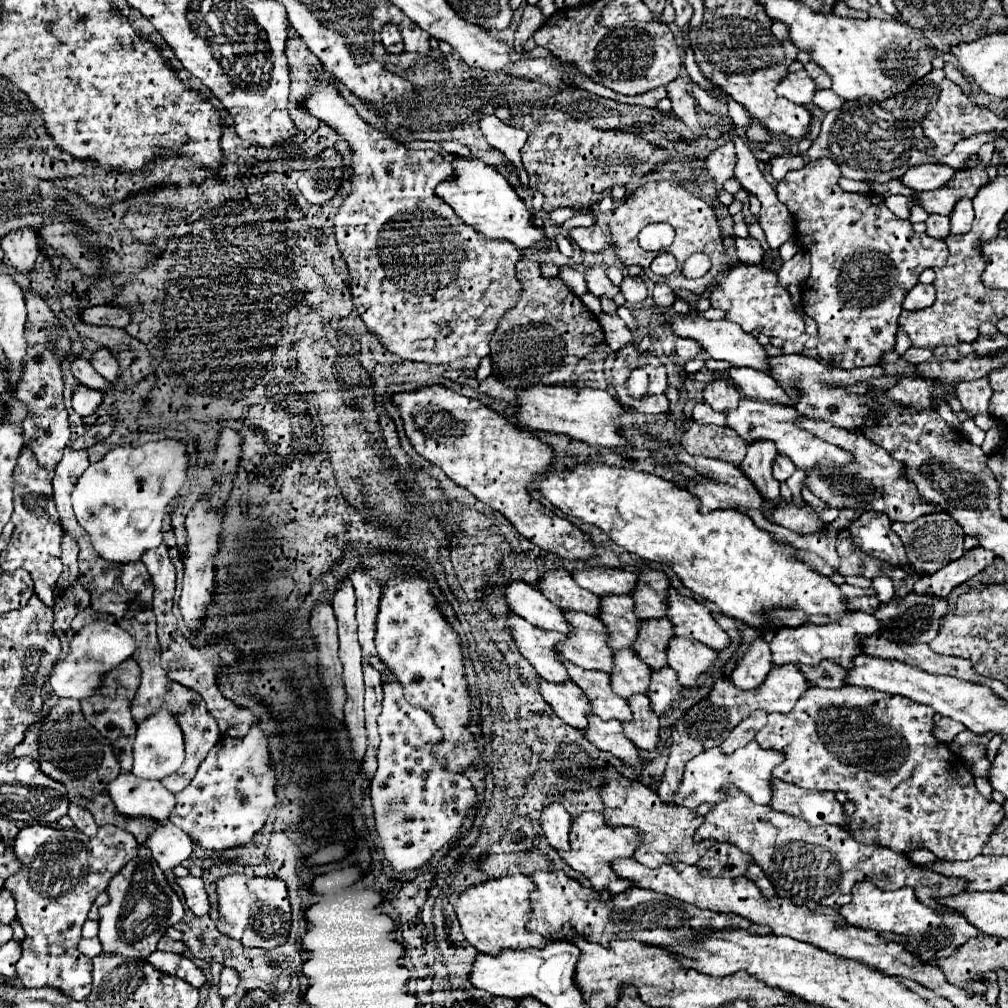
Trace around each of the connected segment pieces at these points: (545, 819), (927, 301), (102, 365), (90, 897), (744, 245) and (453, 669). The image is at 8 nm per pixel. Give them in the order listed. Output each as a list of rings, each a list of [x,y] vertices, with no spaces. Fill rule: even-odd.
[[[551,803],[541,811],[541,829],[553,849],[569,849],[571,815],[561,803]]]
[[[917,283],[909,295],[903,301],[903,309],[905,311],[919,311],[925,307],[931,307],[935,303],[935,287],[933,285],[923,285]]]
[[[105,347],[93,353],[93,357],[91,357],[91,365],[93,365],[93,369],[95,369],[103,379],[107,379],[107,381],[113,381],[113,379],[117,377],[117,369],[119,369],[119,365],[117,365],[115,357],[111,355],[111,351],[107,351]]]
[[[45,825],[23,827],[15,839],[15,855],[23,863],[23,871],[7,879],[17,899],[17,921],[25,929],[25,939],[21,941],[23,955],[17,963],[17,975],[27,989],[31,987],[53,987],[71,999],[85,999],[91,993],[91,969],[93,961],[77,951],[81,939],[81,927],[87,921],[87,913],[95,897],[107,889],[111,877],[121,871],[139,853],[139,843],[135,837],[115,825],[99,827],[95,837],[87,837],[77,829],[55,829]]]
[[[733,237],[733,239],[735,239],[737,257],[741,261],[745,261],[749,265],[760,264],[762,262],[764,250],[757,239],[753,239],[753,237],[749,237],[749,239]]]
[[[409,571],[409,573],[411,575],[407,575],[407,577],[393,577],[387,581],[387,585],[383,585],[383,597],[381,597],[381,607],[379,607],[379,615],[377,615],[375,645],[377,645],[381,661],[387,667],[391,667],[391,671],[401,681],[405,695],[409,695],[409,701],[417,703],[419,707],[425,707],[425,711],[429,711],[433,715],[433,719],[437,719],[437,725],[443,729],[445,739],[441,745],[435,747],[435,755],[439,759],[447,759],[449,771],[463,773],[463,769],[467,769],[475,761],[479,751],[475,747],[477,741],[467,731],[471,697],[467,693],[467,679],[463,673],[463,655],[461,655],[459,637],[453,631],[453,627],[447,623],[447,619],[441,615],[441,611],[437,609],[437,601],[429,591],[427,581],[419,575],[415,575],[413,571]]]

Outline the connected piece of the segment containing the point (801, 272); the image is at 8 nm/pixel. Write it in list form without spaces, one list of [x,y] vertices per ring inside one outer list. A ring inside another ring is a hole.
[[[801,251],[793,259],[787,261],[787,271],[785,269],[779,271],[779,283],[783,287],[787,287],[787,285],[799,285],[799,283],[803,283],[809,277],[809,273],[811,273],[809,253]]]

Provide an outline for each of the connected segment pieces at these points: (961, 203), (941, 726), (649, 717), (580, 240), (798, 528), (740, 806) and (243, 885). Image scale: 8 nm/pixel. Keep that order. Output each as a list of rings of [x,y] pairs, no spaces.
[[[959,199],[957,205],[953,207],[953,213],[949,217],[951,217],[951,233],[953,235],[967,233],[971,229],[973,219],[975,219],[971,199]]]
[[[941,719],[937,725],[935,725],[935,729],[933,729],[933,735],[941,741],[941,743],[945,743],[945,745],[949,745],[951,743],[951,739],[957,735],[957,733],[961,733],[961,731],[965,731],[965,727],[961,727],[957,721],[953,721],[953,719]]]
[[[637,693],[629,697],[627,705],[631,707],[633,719],[623,723],[623,733],[627,739],[633,739],[633,743],[639,749],[653,751],[659,741],[659,717],[651,711],[649,699],[643,693]]]
[[[597,225],[571,229],[569,231],[569,239],[575,241],[579,245],[579,249],[591,251],[591,253],[601,253],[601,251],[613,247],[613,243],[607,239],[607,235]]]
[[[781,503],[779,507],[775,507],[771,513],[765,515],[769,521],[775,521],[777,525],[783,525],[799,535],[811,535],[811,533],[819,533],[823,529],[823,523],[819,519],[819,515],[811,509],[811,507],[795,507]]]
[[[727,785],[727,787],[723,787],[723,791],[727,793],[727,799],[717,803],[705,815],[705,821],[695,831],[693,839],[695,841],[711,839],[711,841],[717,841],[717,843],[731,843],[731,845],[739,847],[743,853],[747,853],[751,857],[753,863],[757,863],[763,869],[767,879],[773,883],[777,895],[793,899],[793,903],[797,903],[797,905],[805,905],[809,909],[817,909],[817,907],[839,909],[839,907],[851,903],[851,887],[847,887],[847,881],[853,881],[853,885],[857,881],[871,881],[873,885],[877,885],[881,889],[913,887],[913,889],[917,889],[917,895],[921,897],[921,901],[929,907],[941,907],[941,905],[937,905],[937,897],[957,895],[957,893],[965,891],[965,883],[957,883],[955,879],[945,879],[943,875],[937,875],[935,871],[929,871],[929,869],[919,869],[917,865],[913,865],[905,857],[905,853],[895,853],[895,851],[889,851],[889,849],[879,847],[879,845],[857,843],[839,825],[811,827],[803,819],[797,819],[793,815],[785,815],[781,811],[775,811],[769,805],[755,805],[747,795],[741,795],[741,791],[737,791],[735,787]]]
[[[243,873],[225,875],[217,879],[219,895],[219,919],[217,929],[241,941],[245,947],[275,949],[287,941],[291,927],[291,909],[287,897],[287,885],[279,877],[249,877]]]

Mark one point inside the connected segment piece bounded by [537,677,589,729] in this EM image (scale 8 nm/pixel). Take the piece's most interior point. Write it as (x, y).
(565, 699)

